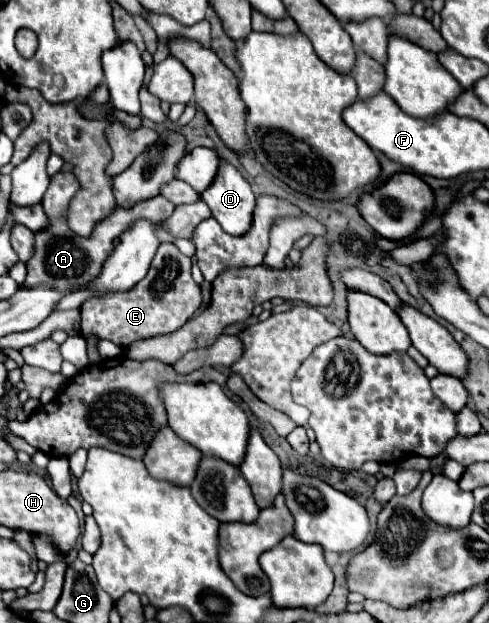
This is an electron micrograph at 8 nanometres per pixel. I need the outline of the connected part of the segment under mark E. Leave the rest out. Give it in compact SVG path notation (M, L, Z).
M162 243L152 259L148 275L138 281L130 291L124 293L106 293L100 297L90 297L84 301L80 313L80 333L84 339L108 339L114 345L126 349L130 343L152 337L172 333L182 327L202 305L202 295L198 283L190 275L190 257L182 255L174 243Z

